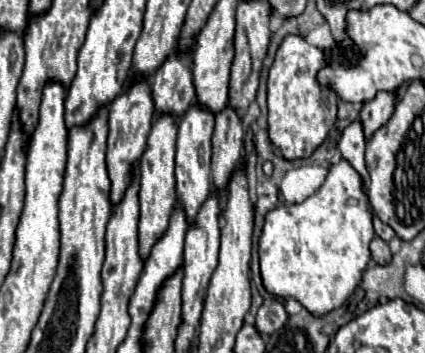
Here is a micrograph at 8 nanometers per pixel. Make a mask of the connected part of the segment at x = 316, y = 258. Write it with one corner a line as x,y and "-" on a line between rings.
341,160
339,164
329,168
327,180
313,196
309,196
301,204
281,204
275,210
267,212
263,234
259,238
259,264
263,286
269,294
277,298
293,298
301,302
301,306
307,308
307,312
313,316
329,314
331,310
339,308
361,284
367,262
371,260
369,242
373,236
375,232
371,224
369,202
363,190
363,180
347,160

